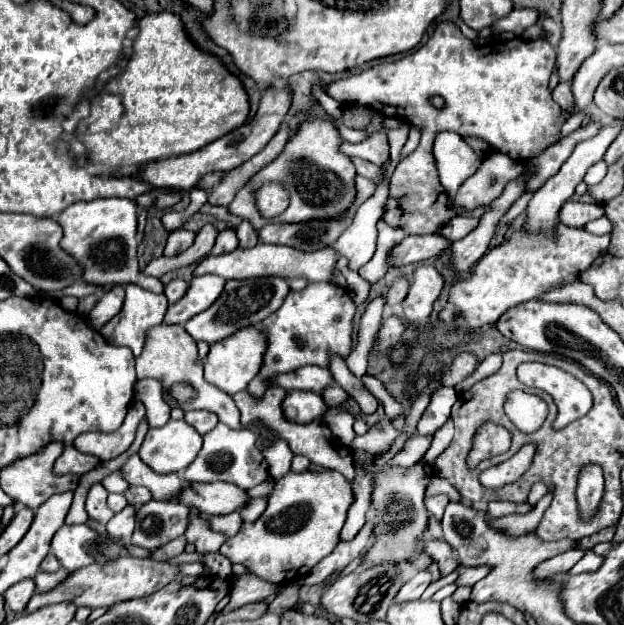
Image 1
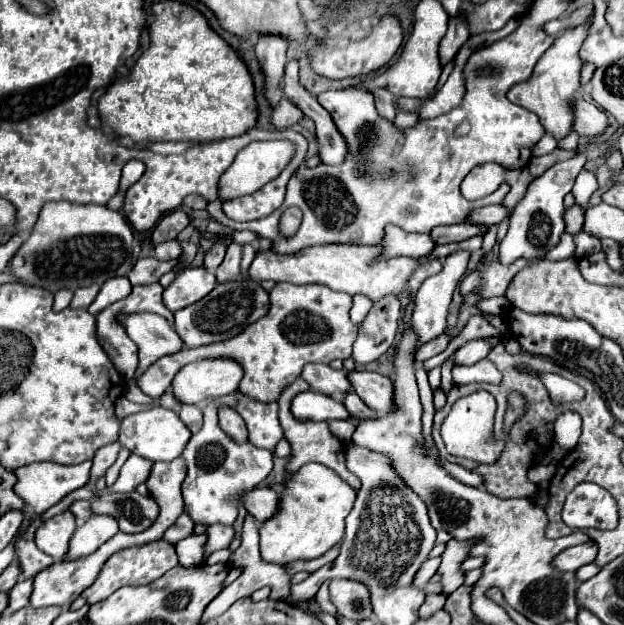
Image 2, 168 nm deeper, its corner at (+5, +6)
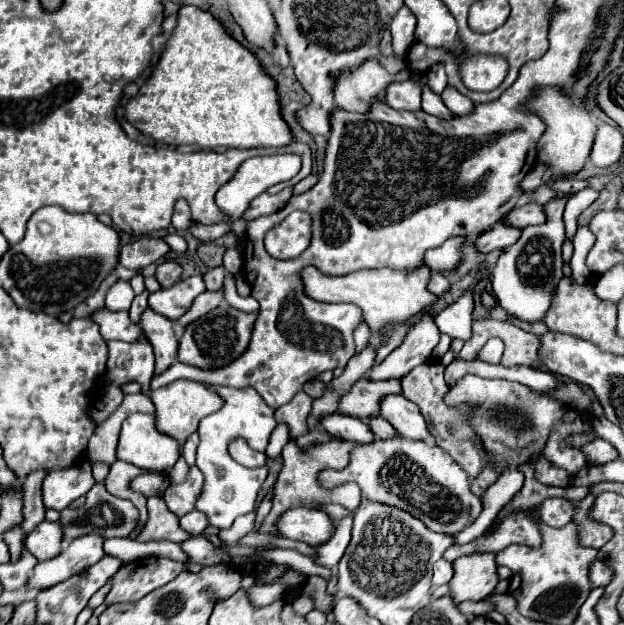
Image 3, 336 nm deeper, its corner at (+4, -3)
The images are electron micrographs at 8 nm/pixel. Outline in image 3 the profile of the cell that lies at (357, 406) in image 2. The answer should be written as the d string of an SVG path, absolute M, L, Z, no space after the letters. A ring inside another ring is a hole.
M374 417L372 421L368 421L368 427L376 433L378 439L394 439L394 437L398 437L398 431L382 417Z

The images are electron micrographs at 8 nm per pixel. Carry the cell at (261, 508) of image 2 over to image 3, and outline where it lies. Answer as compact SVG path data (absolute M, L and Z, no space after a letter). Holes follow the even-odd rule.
M290 509L280 517L278 529L288 539L318 547L332 537L334 521L318 509Z

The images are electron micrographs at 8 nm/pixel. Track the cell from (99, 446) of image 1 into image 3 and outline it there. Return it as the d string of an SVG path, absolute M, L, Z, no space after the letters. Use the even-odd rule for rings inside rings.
M82 461L78 465L72 465L68 469L56 469L50 471L44 479L44 505L46 509L62 511L68 507L74 499L86 495L94 487L92 467L88 461Z

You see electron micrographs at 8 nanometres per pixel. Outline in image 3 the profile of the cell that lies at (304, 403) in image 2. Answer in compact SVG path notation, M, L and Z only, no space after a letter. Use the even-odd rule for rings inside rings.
M334 413L334 415L322 417L320 425L332 437L338 437L338 439L344 439L344 441L352 441L352 443L358 443L358 445L376 441L376 435L368 429L368 425L364 421L348 417L348 415Z

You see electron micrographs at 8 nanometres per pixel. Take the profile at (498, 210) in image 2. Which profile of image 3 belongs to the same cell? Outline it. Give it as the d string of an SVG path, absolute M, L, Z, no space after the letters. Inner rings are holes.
M528 203L522 207L516 207L508 213L506 221L508 225L516 225L520 229L524 229L526 225L542 225L546 223L546 213L544 213L544 205L540 203Z

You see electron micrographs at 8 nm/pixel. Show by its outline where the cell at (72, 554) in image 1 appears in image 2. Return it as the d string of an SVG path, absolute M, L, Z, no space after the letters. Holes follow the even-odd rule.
M61 512L47 520L37 532L35 532L35 544L39 550L49 554L53 560L63 560L69 552L69 540L75 532L75 516L73 512Z

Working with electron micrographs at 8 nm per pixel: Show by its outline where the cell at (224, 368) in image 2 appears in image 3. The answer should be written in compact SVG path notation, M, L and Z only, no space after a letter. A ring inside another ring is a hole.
M184 379L174 381L174 383L166 385L166 387L150 391L150 401L156 407L156 411L154 411L154 417L156 417L154 425L156 425L156 429L160 433L164 433L164 435L168 435L168 437L178 441L180 457L169 473L169 478L172 483L181 483L186 479L189 471L188 464L181 456L182 445L198 429L200 419L210 415L210 413L214 413L216 409L220 409L222 401L220 401L220 397L216 393L210 393L202 383L198 383L198 381L184 381Z

